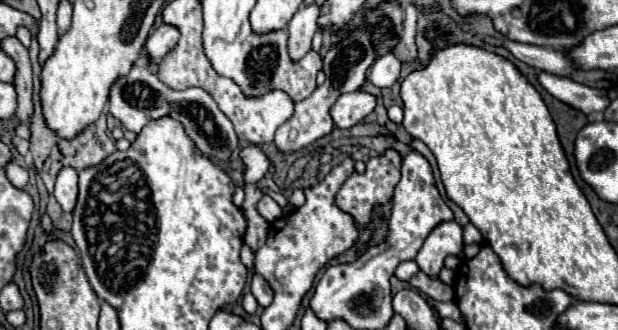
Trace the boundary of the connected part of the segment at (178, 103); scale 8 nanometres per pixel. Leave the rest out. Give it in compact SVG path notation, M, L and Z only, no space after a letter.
M133 65L131 73L127 77L121 77L115 81L113 89L111 89L111 99L109 99L109 109L111 115L117 117L125 129L133 131L133 133L141 133L141 129L153 121L153 119L161 119L161 117L171 117L177 123L183 125L185 133L189 135L189 139L195 143L195 147L209 159L217 159L217 161L231 161L231 155L235 153L235 149L239 147L239 139L235 135L233 123L225 117L225 113L217 107L217 103L213 101L213 97L209 93L205 93L203 89L183 89L183 91L175 91L169 89L167 85L163 85L155 71L147 65Z

